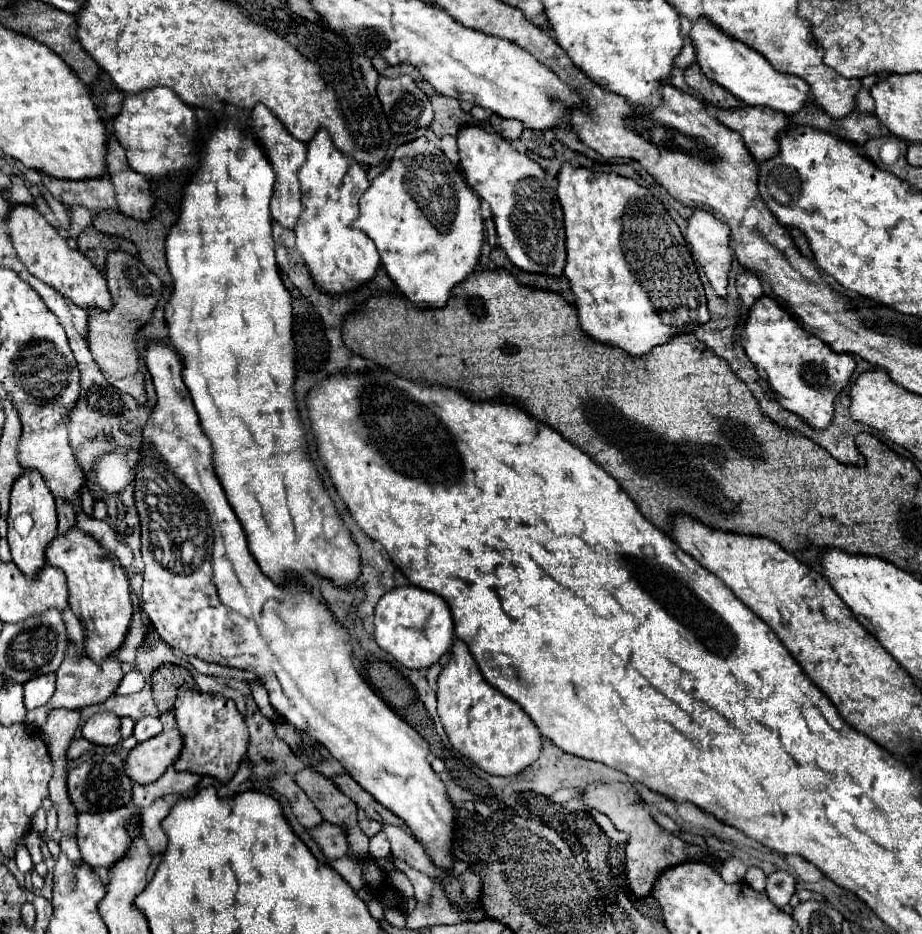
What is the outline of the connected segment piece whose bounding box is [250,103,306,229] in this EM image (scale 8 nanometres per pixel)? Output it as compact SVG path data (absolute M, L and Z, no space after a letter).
M258 103L254 109L252 109L252 119L250 119L250 129L252 133L256 135L256 139L262 143L270 163L272 163L272 169L276 173L276 183L274 183L274 193L272 193L272 199L270 199L270 213L272 217L282 225L282 227L294 227L298 217L300 217L300 211L302 211L302 205L300 205L300 185L298 185L298 169L302 167L304 159L306 159L306 145L302 141L298 141L296 137L292 137L288 133L286 127L282 127L280 119L276 119L272 115L272 111L268 111L262 103Z

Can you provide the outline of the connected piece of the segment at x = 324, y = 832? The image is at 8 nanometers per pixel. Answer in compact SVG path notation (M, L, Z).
M324 821L310 833L330 861L346 855L346 833L340 827Z

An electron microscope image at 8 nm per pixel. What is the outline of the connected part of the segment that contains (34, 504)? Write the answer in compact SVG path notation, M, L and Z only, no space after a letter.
M24 471L12 487L8 515L8 545L12 551L12 561L26 577L38 579L40 571L46 565L46 547L54 541L56 535L58 535L58 519L54 495L46 487L38 471Z

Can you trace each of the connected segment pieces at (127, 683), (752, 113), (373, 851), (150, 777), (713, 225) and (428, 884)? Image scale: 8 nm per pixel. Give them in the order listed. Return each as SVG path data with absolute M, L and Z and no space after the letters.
M130 671L124 675L124 679L120 681L116 693L118 695L128 695L128 693L136 693L144 687L144 677L140 675L140 671Z
M740 105L738 109L718 109L716 119L728 129L738 131L756 163L778 153L776 135L788 127L786 115L770 107Z
M380 831L378 835L374 835L370 839L370 855L372 857L388 857L390 855L390 843L388 843L388 837L384 835L384 831Z
M178 729L164 731L144 743L138 743L126 757L126 775L140 785L156 781L178 757L182 747Z
M694 209L688 217L686 239L692 247L694 259L704 267L704 273L712 289L726 297L730 263L734 259L730 249L730 229L726 223L720 223L712 213L704 209Z
M390 855L390 859L392 859L392 863L394 863L394 869L406 873L408 879L412 881L416 903L420 903L420 905L428 905L428 903L430 903L430 897L432 897L432 879L430 879L428 875L420 873L420 871L412 871L410 867L406 867L402 861L394 859L392 855Z

